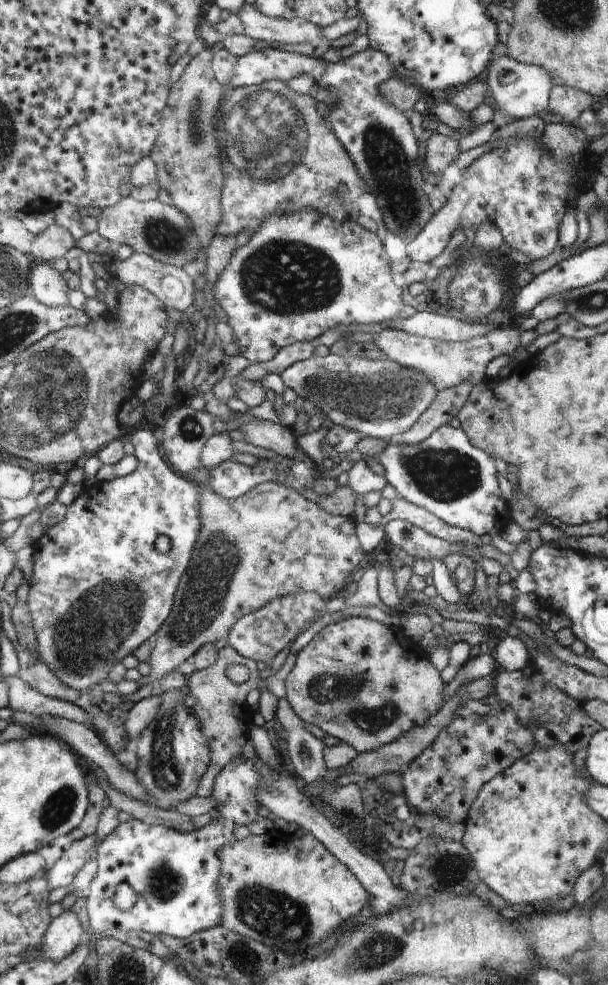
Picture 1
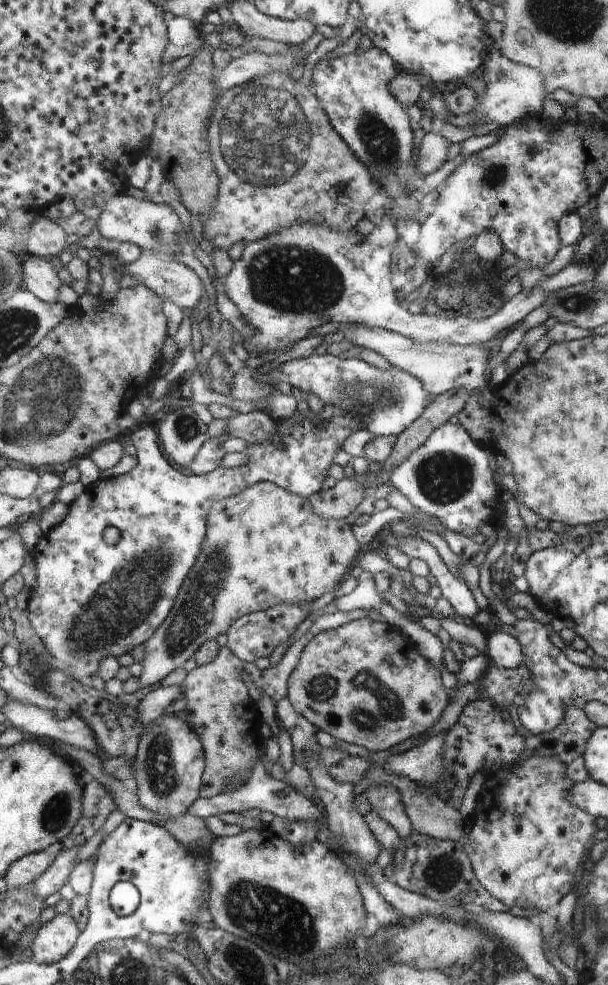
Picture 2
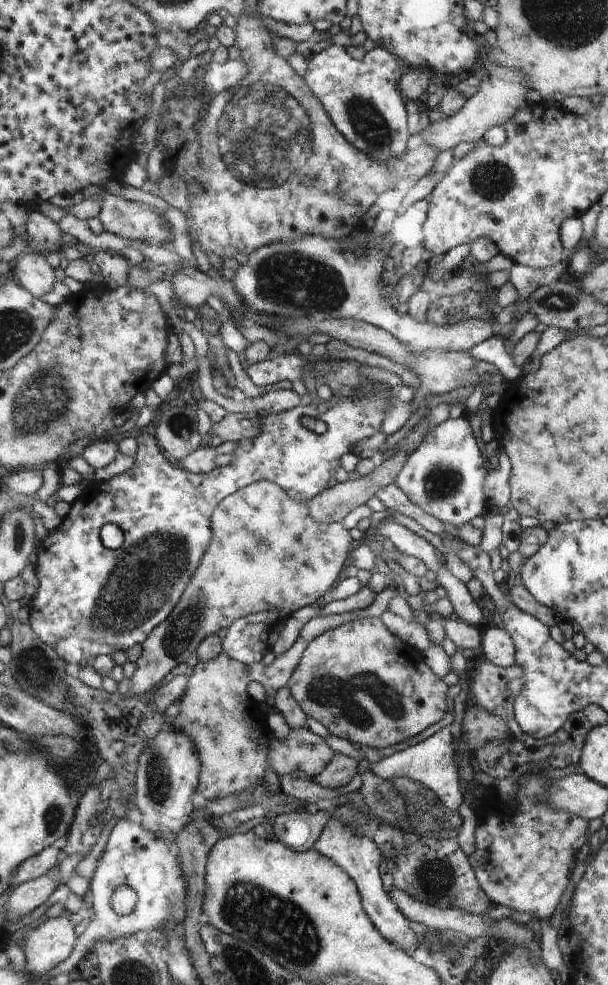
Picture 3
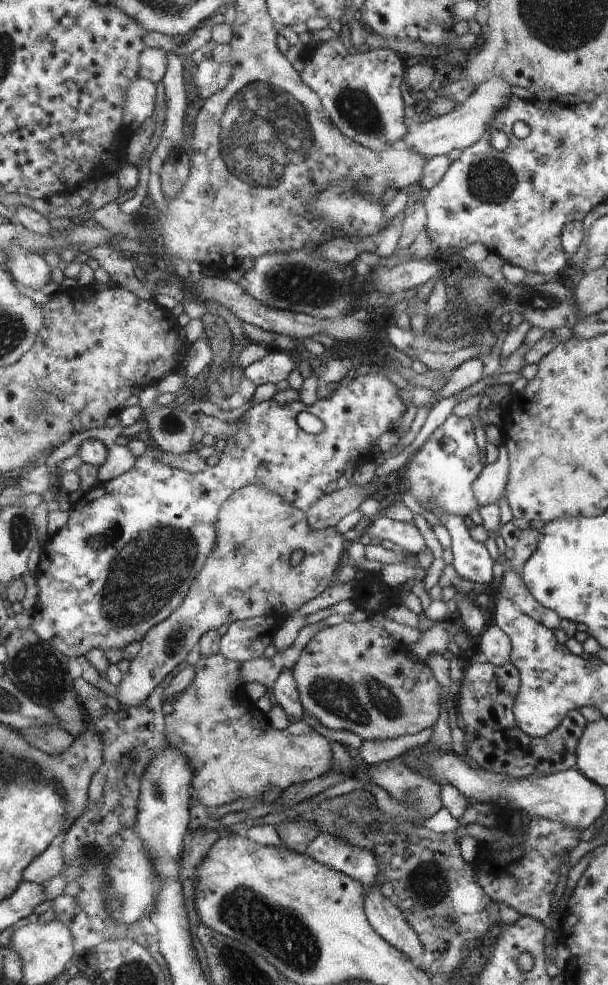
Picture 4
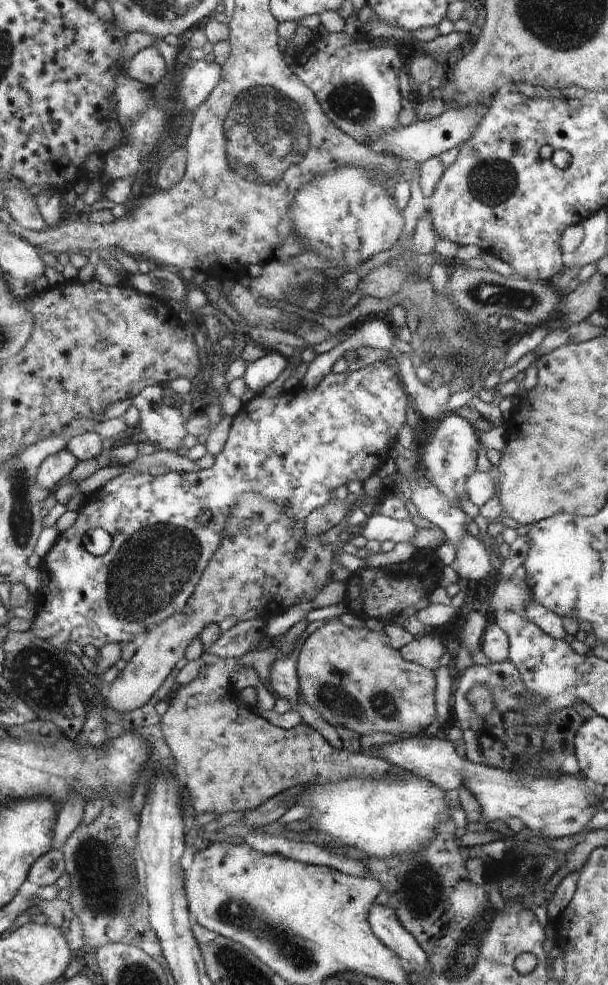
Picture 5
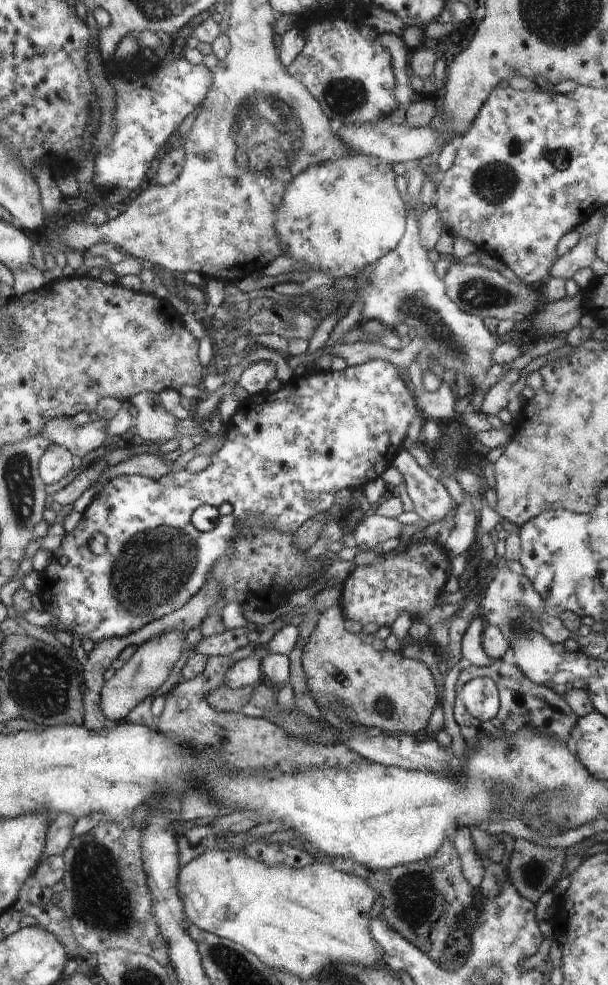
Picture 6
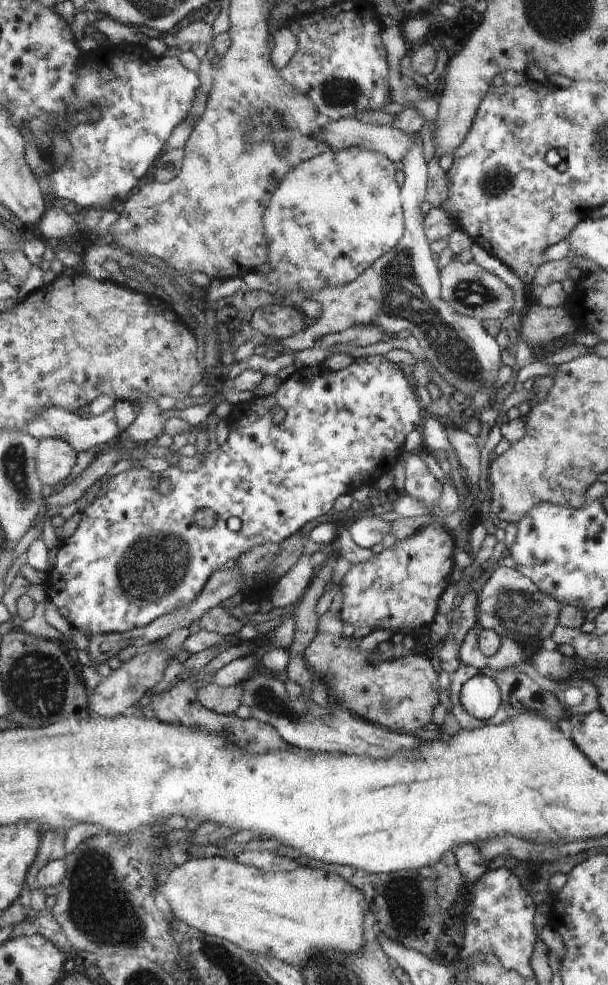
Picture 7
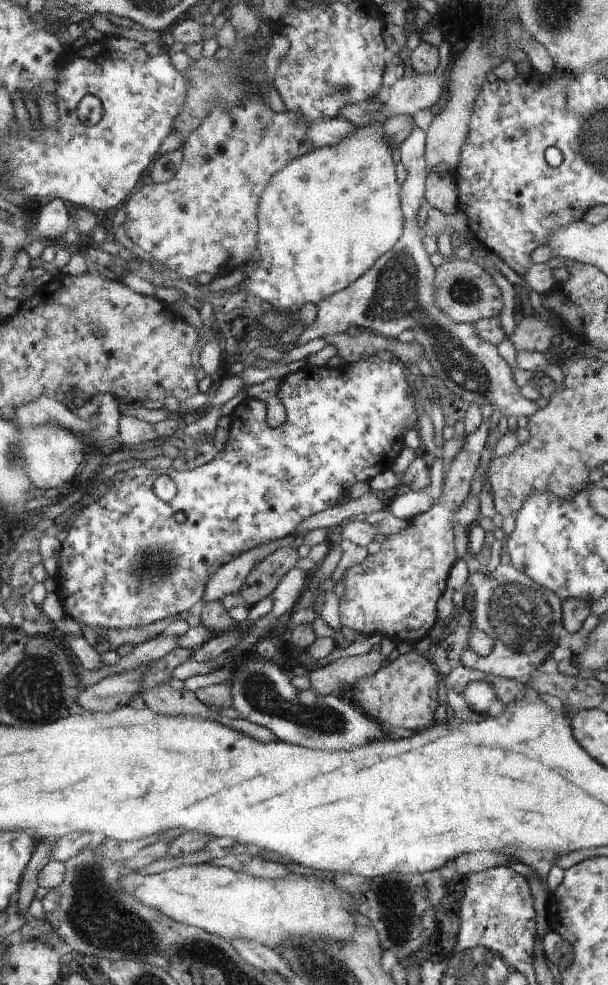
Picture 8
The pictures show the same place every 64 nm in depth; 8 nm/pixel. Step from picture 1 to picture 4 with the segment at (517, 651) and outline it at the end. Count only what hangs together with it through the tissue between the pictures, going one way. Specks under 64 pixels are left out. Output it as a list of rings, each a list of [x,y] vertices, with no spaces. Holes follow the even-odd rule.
[[[498,625],[488,627],[479,637],[476,656],[496,666],[511,660],[511,638]]]

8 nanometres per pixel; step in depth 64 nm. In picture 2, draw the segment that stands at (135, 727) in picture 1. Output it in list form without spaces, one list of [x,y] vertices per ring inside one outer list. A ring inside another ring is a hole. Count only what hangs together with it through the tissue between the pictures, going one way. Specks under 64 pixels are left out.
[[[168,686],[151,692],[145,701],[138,707],[139,720],[148,726],[152,726],[156,721],[161,719],[166,710],[174,702],[185,694],[184,686]]]

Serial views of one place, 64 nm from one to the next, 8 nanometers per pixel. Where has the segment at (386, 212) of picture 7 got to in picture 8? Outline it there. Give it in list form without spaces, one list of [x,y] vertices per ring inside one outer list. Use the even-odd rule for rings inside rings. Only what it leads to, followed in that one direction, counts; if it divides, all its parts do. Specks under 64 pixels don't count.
[[[448,69],[439,77],[425,75],[398,79],[389,86],[386,106],[374,107],[376,127],[358,127],[347,139],[331,147],[313,148],[308,154],[295,158],[283,166],[264,189],[260,197],[258,219],[258,250],[255,269],[244,278],[243,288],[252,295],[270,302],[274,310],[297,316],[303,304],[318,304],[323,298],[352,285],[366,273],[383,254],[398,244],[405,218],[400,210],[400,184],[396,182],[394,162],[388,147],[383,145],[382,124],[392,115],[432,107],[444,88]]]

